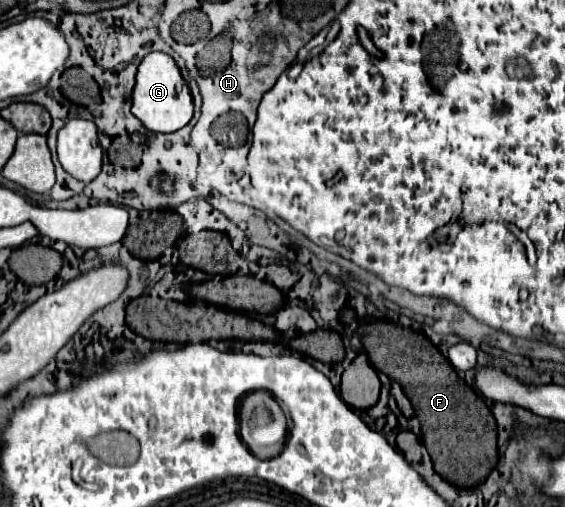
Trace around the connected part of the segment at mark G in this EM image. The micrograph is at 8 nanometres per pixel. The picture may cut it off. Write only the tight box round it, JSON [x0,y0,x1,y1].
[132,52,194,132]

